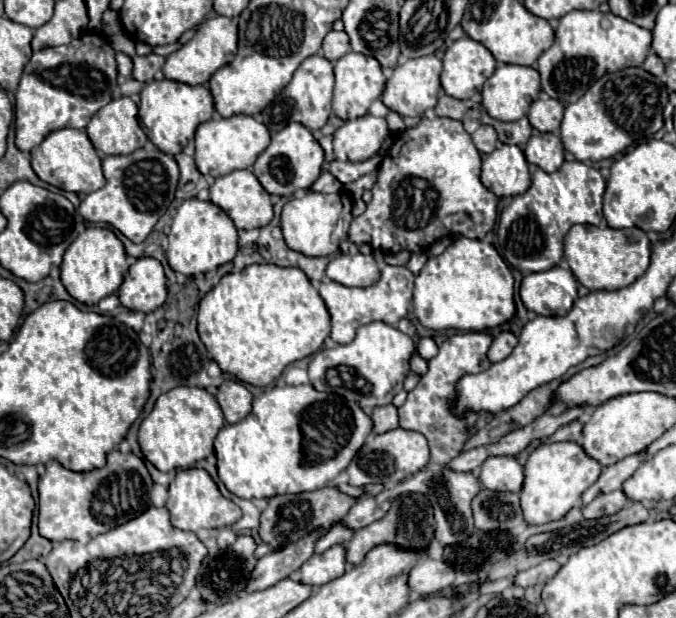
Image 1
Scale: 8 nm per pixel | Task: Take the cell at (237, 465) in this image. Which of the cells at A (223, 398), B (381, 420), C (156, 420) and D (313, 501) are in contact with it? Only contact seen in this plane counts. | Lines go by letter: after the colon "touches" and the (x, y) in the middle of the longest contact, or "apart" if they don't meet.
A: touches (240, 419)
B: touches (372, 422)
C: touches (215, 438)
D: touches (302, 491)

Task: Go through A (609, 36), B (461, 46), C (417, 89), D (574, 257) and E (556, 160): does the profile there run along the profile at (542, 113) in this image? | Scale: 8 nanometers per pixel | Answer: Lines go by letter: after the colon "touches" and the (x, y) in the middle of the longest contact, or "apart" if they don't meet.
A: touches (555, 99)
B: apart
C: apart
D: apart
E: touches (546, 132)

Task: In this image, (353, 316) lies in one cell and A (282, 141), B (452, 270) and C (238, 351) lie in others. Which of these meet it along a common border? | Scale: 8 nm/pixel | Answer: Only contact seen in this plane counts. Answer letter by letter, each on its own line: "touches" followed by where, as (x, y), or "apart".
A: apart
B: touches (412, 294)
C: touches (326, 308)

